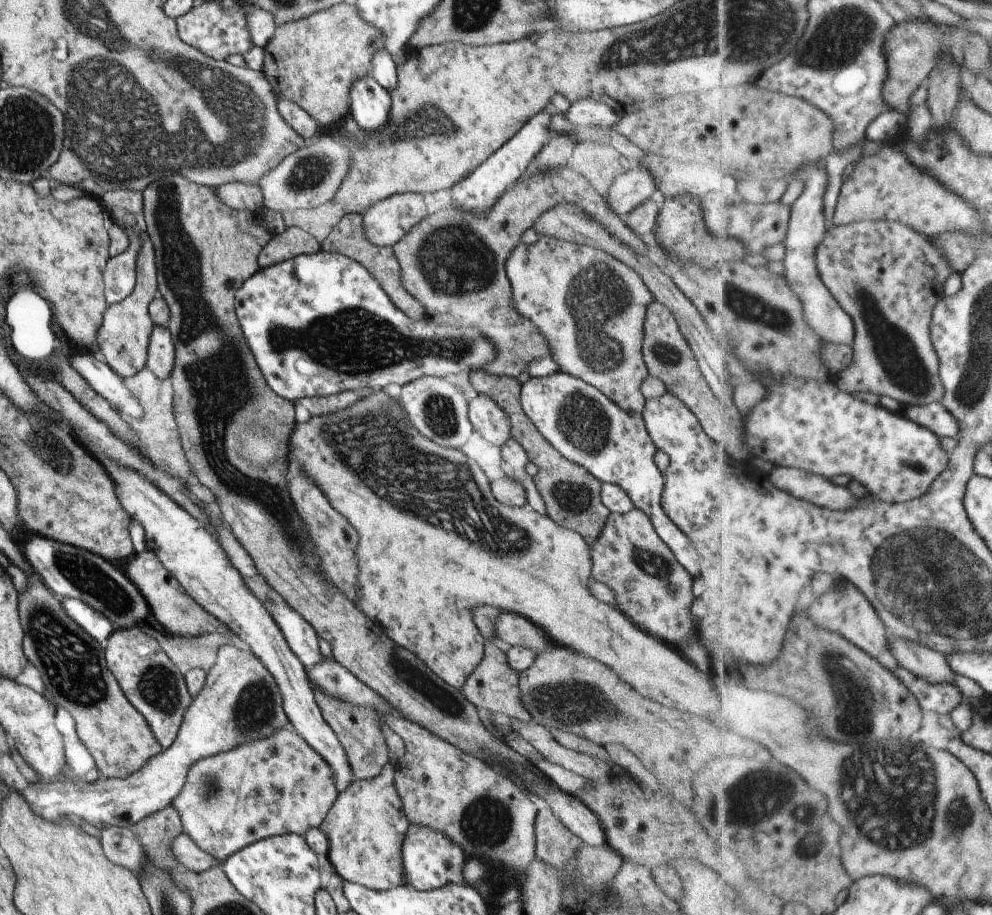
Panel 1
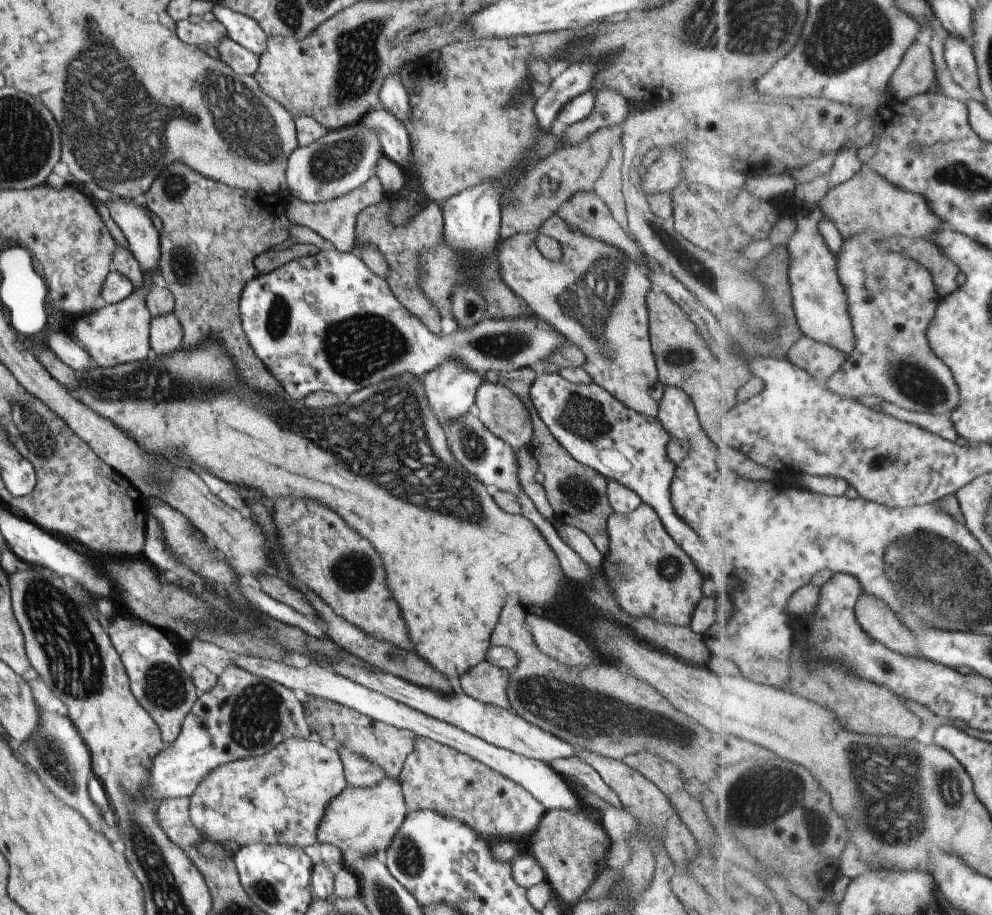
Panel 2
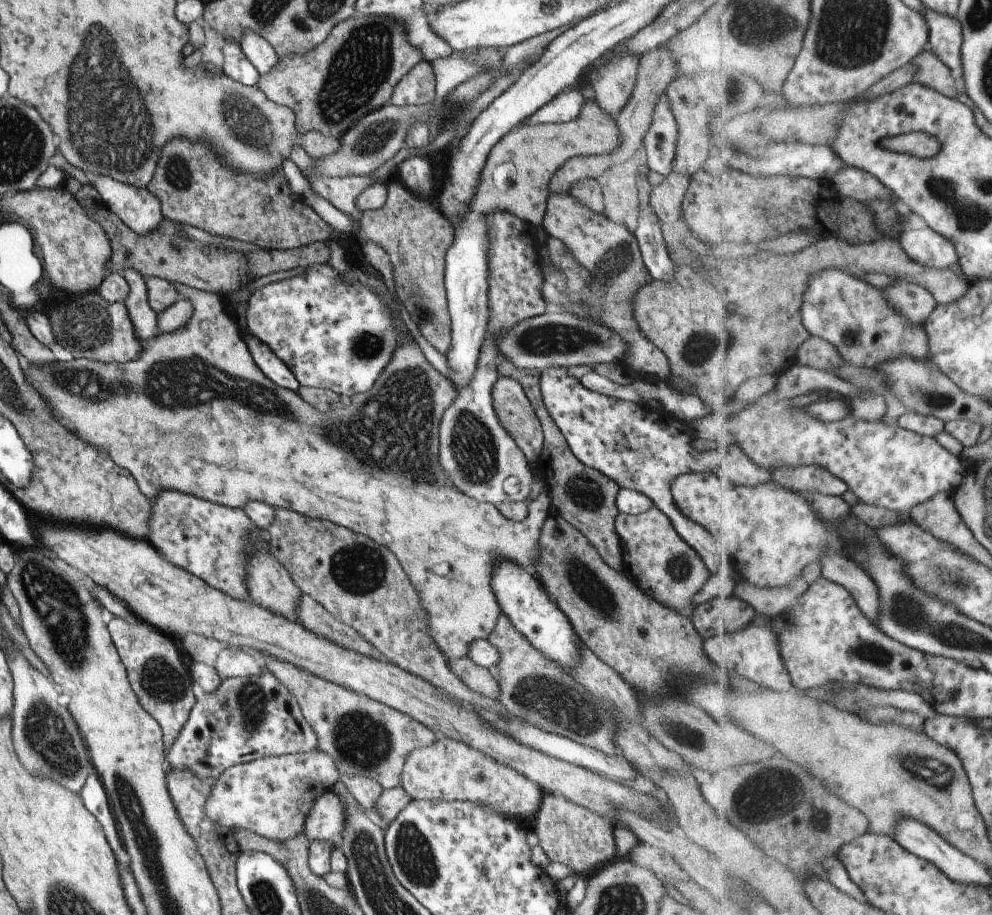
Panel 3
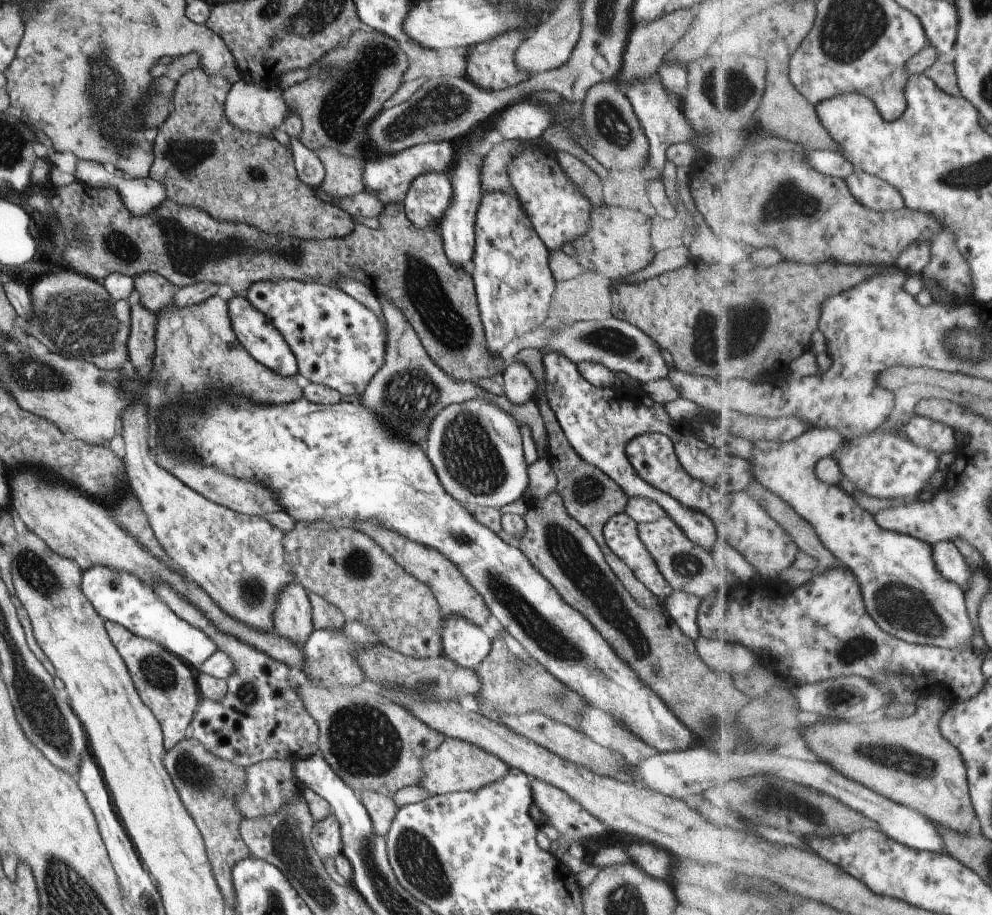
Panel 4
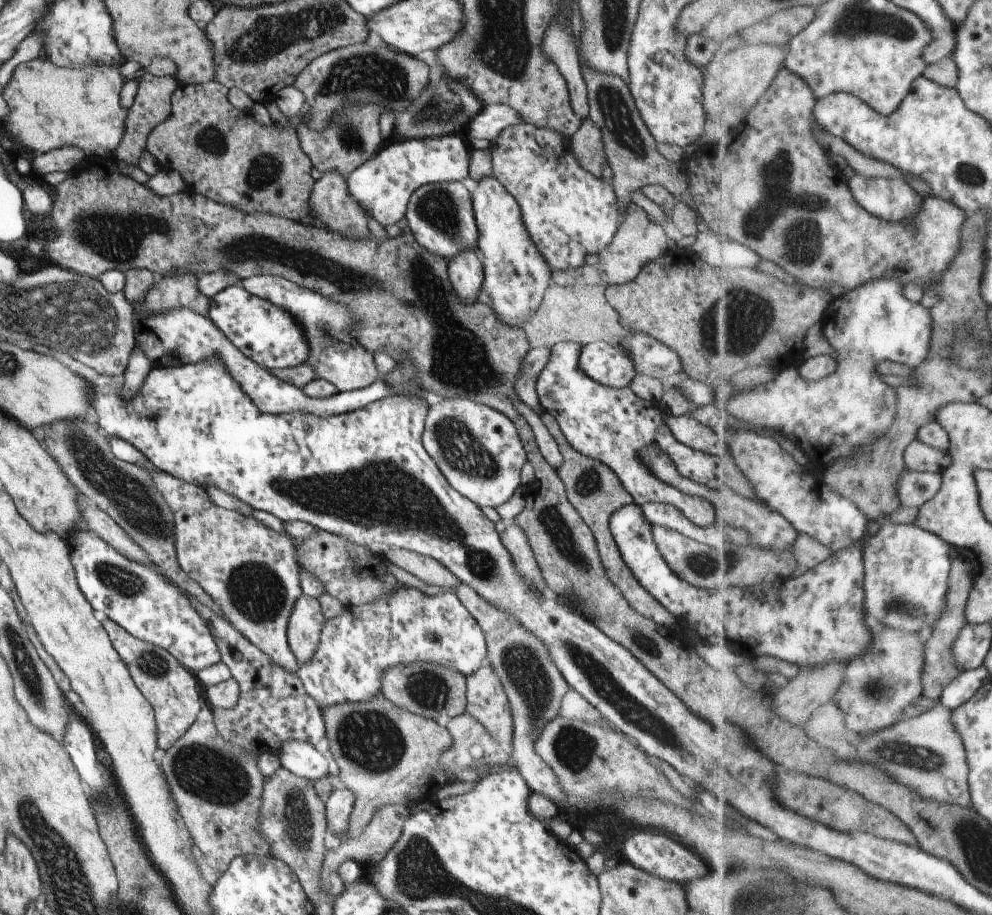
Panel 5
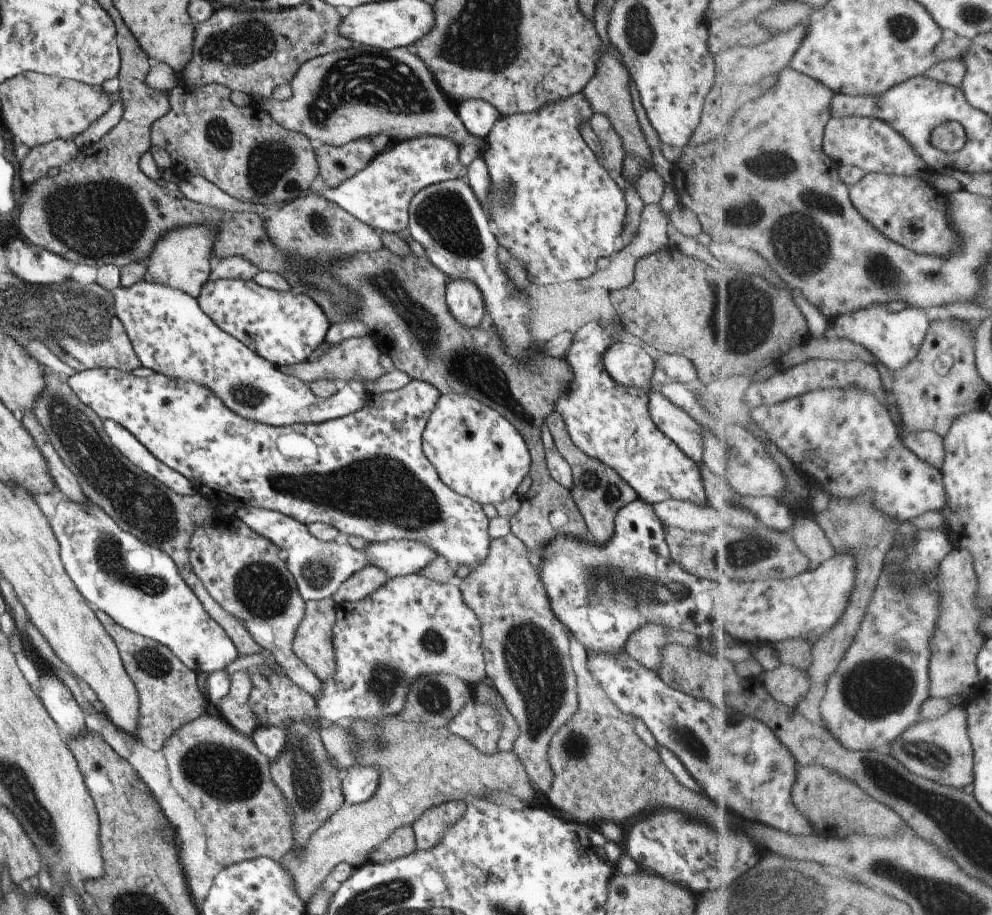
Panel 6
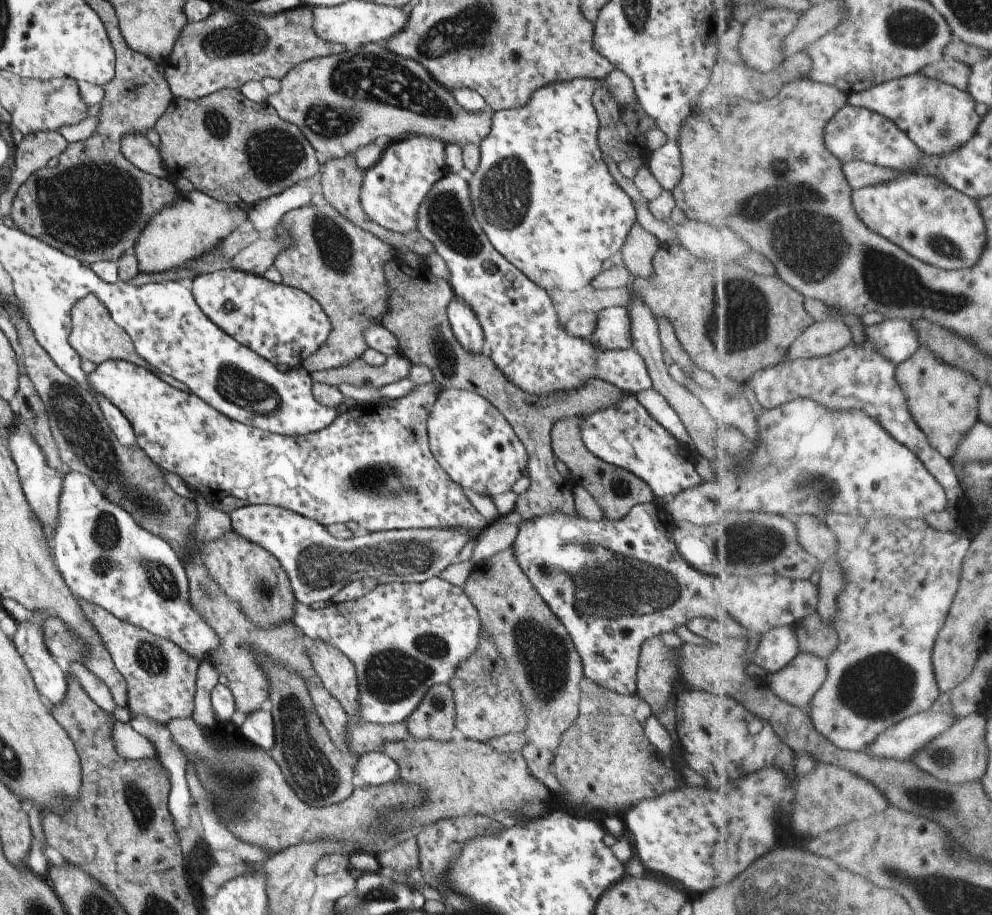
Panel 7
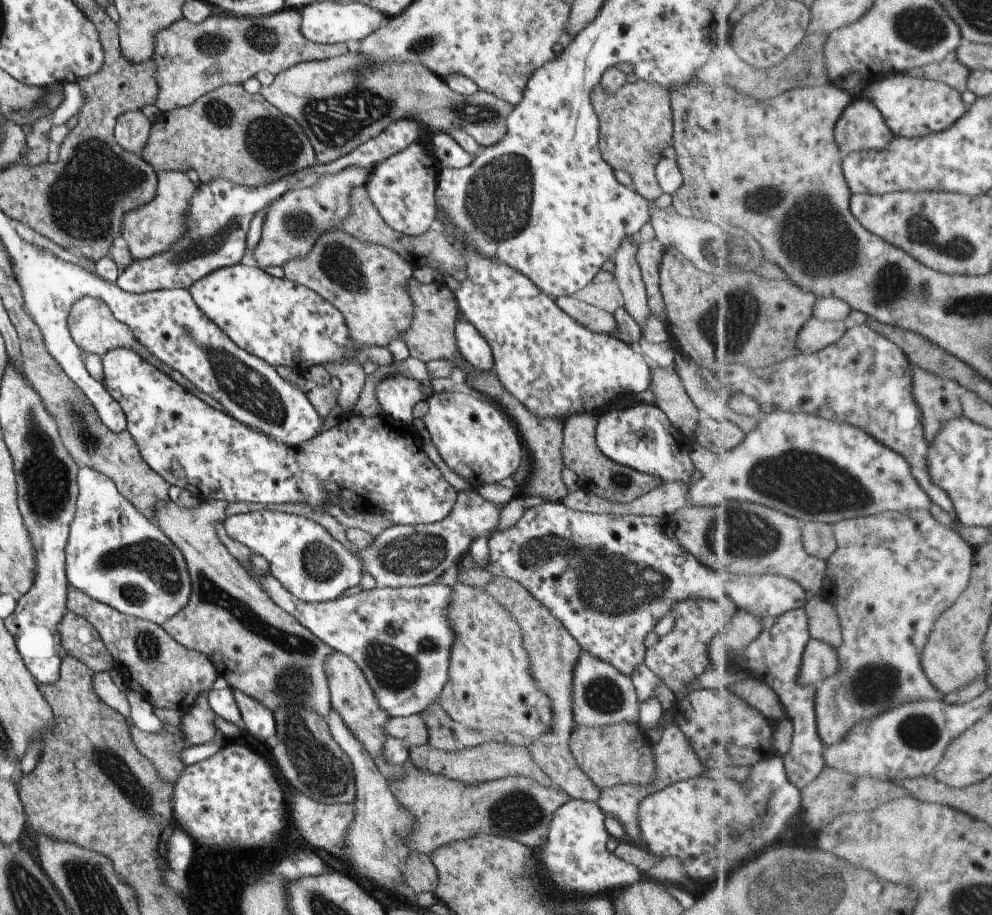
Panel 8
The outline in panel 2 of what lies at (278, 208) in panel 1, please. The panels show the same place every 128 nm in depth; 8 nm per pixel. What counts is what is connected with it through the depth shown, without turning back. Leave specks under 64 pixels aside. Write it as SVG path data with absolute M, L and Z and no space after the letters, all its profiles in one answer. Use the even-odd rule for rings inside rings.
M360 120L353 125L327 131L309 145L296 146L288 155L284 169L286 194L294 195L301 203L333 201L364 184L370 178L371 170L374 170L375 161L381 155L377 140L360 124Z

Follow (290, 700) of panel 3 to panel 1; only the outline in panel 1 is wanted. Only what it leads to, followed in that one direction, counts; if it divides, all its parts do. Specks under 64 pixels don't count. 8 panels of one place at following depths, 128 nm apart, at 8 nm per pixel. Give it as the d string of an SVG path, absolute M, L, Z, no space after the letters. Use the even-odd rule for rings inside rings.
M224 645L217 650L214 664L206 673L202 690L192 699L190 706L184 713L173 743L148 762L145 762L140 770L125 779L99 777L94 782L86 782L83 779L73 782L59 780L43 783L39 781L35 784L28 784L25 788L17 788L16 794L22 797L32 814L55 825L59 825L62 821L71 821L77 826L80 822L85 822L85 824L93 826L95 830L107 826L129 829L145 816L157 813L171 803L171 800L184 784L188 767L191 764L204 757L229 751L248 740L265 738L272 731L282 727L290 728L282 710L282 699L277 684L275 684L271 674L251 651L244 652L241 648L238 650L233 646Z

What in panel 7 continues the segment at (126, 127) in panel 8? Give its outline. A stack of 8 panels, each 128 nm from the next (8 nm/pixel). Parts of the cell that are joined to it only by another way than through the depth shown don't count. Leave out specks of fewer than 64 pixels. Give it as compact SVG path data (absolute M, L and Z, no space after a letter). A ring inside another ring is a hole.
M129 132L121 136L119 148L123 157L139 170L165 179L165 166L157 149L153 147L144 134ZM174 186L173 202L149 218L132 247L138 272L149 274L173 268L189 268L199 256L211 252L221 240L233 234L245 219L244 207L217 202L199 190L181 192Z

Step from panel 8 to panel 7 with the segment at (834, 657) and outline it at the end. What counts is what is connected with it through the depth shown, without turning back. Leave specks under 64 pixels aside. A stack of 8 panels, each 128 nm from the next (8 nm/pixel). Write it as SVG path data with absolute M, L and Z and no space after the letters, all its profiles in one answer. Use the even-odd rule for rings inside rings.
M801 652L787 668L765 678L779 698L793 706L809 708L815 694L828 680L828 660L811 652Z

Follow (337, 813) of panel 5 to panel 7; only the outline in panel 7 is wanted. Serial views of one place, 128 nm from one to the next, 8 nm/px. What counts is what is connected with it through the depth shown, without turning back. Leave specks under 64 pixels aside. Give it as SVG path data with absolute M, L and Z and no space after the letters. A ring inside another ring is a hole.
M380 750L363 753L352 766L354 786L381 786L396 780L397 764Z

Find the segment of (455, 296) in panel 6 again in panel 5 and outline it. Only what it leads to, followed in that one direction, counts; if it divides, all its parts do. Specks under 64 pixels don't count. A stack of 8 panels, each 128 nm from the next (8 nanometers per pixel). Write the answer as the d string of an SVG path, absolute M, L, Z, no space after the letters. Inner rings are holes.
M473 247L456 253L448 260L448 280L450 288L463 303L477 301L482 282L482 266Z

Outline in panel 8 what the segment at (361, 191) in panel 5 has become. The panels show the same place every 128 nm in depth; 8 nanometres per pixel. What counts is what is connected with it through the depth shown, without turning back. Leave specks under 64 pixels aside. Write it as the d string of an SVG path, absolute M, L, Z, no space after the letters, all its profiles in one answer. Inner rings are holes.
M412 142L403 150L371 167L364 187L381 220L391 230L414 237L434 228L435 182L441 168L429 146L419 142Z

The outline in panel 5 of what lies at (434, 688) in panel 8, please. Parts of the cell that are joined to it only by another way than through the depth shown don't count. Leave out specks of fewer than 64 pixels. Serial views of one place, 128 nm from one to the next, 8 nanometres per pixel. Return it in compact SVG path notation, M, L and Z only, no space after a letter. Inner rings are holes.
M402 585L395 593L391 595L386 595L383 599L379 601L372 601L367 605L360 606L345 606L343 612L333 619L327 619L326 623L322 627L321 633L319 634L317 647L314 648L313 655L310 657L310 661L305 663L299 663L296 672L294 673L305 692L309 697L315 700L315 703L319 708L323 706L330 706L333 704L340 704L345 702L358 702L371 699L380 695L380 678L382 673L388 667L400 664L400 663L413 663L414 661L422 661L427 663L436 663L437 665L442 665L444 668L453 670L454 672L460 673L467 677L469 674L478 670L480 666L485 663L487 657L487 650L485 645L485 638L477 622L471 617L471 614L461 605L461 602L456 598L455 593L445 592L444 594L439 594L438 596L425 596L419 590L415 588L410 588L408 586Z

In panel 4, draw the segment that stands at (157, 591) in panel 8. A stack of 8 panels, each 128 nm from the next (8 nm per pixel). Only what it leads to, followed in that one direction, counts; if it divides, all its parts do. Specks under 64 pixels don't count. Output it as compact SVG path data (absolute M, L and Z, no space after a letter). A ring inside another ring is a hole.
M99 564L80 571L81 592L89 600L95 612L105 621L111 621L123 626L133 636L159 644L163 650L167 650L185 664L189 664L187 666L198 671L201 664L217 651L217 646L215 646L215 642L211 638L207 638L198 628L181 620L157 596L153 587L143 584L133 574L117 572L117 570L99 566Z

